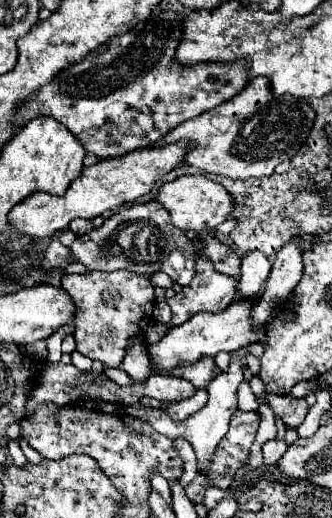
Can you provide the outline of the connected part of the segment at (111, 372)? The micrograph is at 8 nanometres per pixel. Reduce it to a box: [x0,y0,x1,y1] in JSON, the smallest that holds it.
[103,366,133,386]

